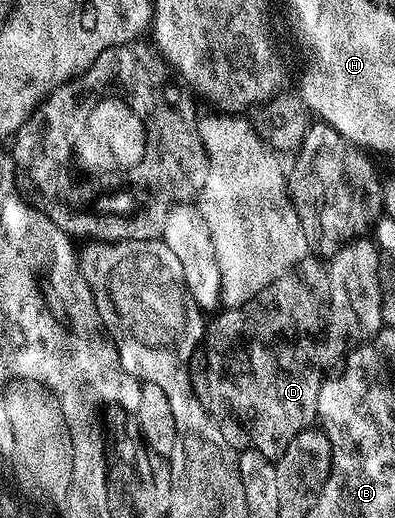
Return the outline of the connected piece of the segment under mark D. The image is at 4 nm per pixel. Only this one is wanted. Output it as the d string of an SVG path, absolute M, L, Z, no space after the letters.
M313 256L304 257L302 262L295 263L295 269L290 270L285 276L278 278L273 284L269 284L257 296L253 296L245 304L223 308L214 315L215 319L207 326L207 335L203 338L203 351L195 362L195 367L190 367L191 386L195 391L196 398L207 411L210 421L219 425L219 434L231 446L236 446L236 451L256 450L261 452L268 460L274 460L289 448L289 440L297 436L301 431L308 429L316 421L315 408L317 406L317 392L321 388L325 374L315 367L320 361L320 356L315 351L320 339L325 333L325 307L328 305L327 296L327 272L324 263L318 262Z

